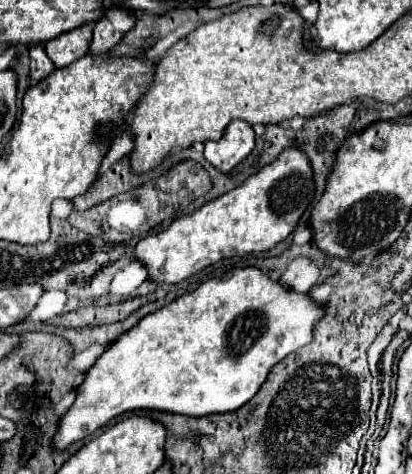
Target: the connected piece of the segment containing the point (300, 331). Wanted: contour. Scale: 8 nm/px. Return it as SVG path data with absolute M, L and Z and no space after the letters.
M256 266L236 268L220 278L212 278L194 292L184 294L164 308L148 314L142 318L142 322L138 322L138 326L110 344L110 348L96 360L84 382L78 386L74 404L62 416L54 446L66 448L72 442L78 442L94 430L102 428L118 414L136 408L168 410L184 416L234 412L254 398L268 372L280 360L310 344L314 326L320 322L322 312L326 314L326 306L316 302L310 294L294 292L282 282L272 280L264 270Z

